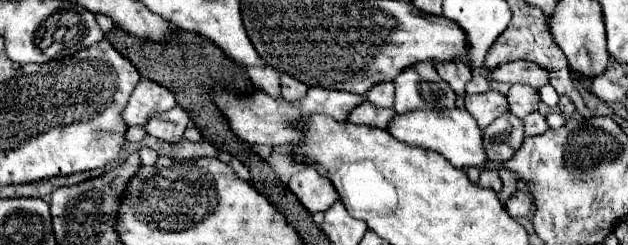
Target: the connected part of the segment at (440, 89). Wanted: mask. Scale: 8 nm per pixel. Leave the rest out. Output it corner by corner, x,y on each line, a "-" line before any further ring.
430,61
408,67
394,79
396,87
396,113
416,109
452,109
456,95
444,79
440,79
436,67

